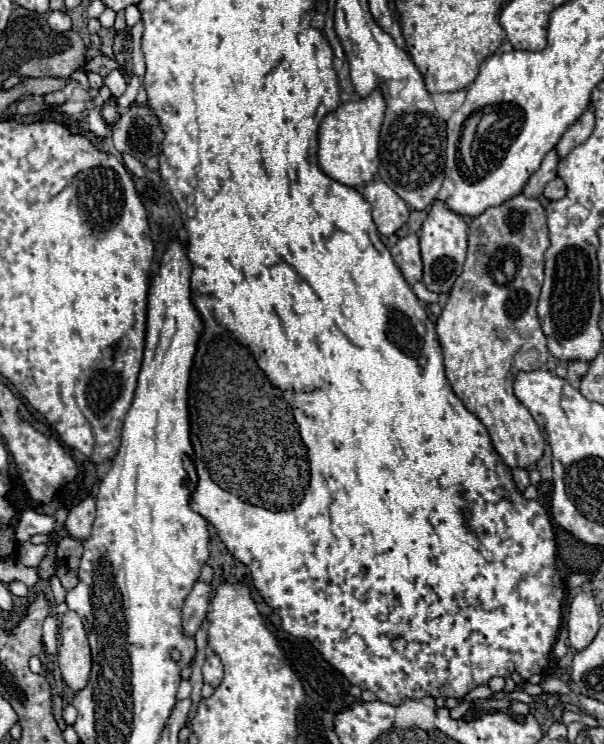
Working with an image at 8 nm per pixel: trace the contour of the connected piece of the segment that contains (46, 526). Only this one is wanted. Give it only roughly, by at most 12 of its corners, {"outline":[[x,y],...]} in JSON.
{"outline":[[24,510],[16,530],[18,542],[34,534],[50,534],[56,520]]}

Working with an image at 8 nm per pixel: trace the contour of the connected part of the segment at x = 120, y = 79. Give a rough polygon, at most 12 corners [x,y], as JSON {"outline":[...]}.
{"outline":[[120,70],[104,78],[104,86],[118,98],[126,90],[126,80]]}

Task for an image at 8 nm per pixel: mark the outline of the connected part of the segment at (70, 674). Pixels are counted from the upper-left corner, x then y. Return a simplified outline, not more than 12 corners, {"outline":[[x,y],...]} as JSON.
{"outline":[[76,612],[62,616],[58,666],[74,692],[88,684],[92,654]]}

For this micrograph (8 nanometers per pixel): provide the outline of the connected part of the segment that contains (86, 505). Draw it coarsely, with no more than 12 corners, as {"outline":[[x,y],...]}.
{"outline":[[88,496],[70,508],[66,530],[84,540],[90,536],[96,500]]}

